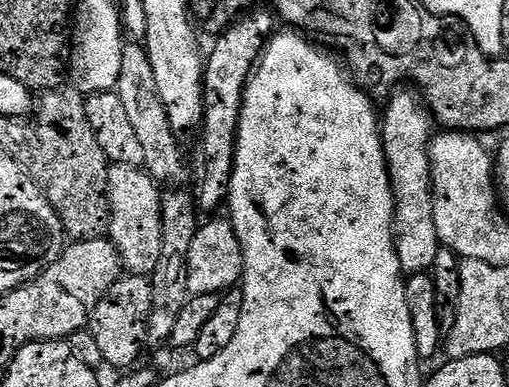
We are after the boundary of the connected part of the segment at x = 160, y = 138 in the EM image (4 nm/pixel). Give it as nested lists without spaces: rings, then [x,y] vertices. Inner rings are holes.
[[[127,44],[122,55],[122,67],[119,68],[119,79],[114,86],[114,92],[127,112],[136,136],[144,147],[144,168],[158,184],[172,189],[185,186],[188,179],[186,163],[182,159],[182,149],[178,146],[179,134],[175,133],[172,123],[168,120],[168,113],[157,90],[156,78],[153,76],[151,61],[147,57],[145,48],[139,44]]]

